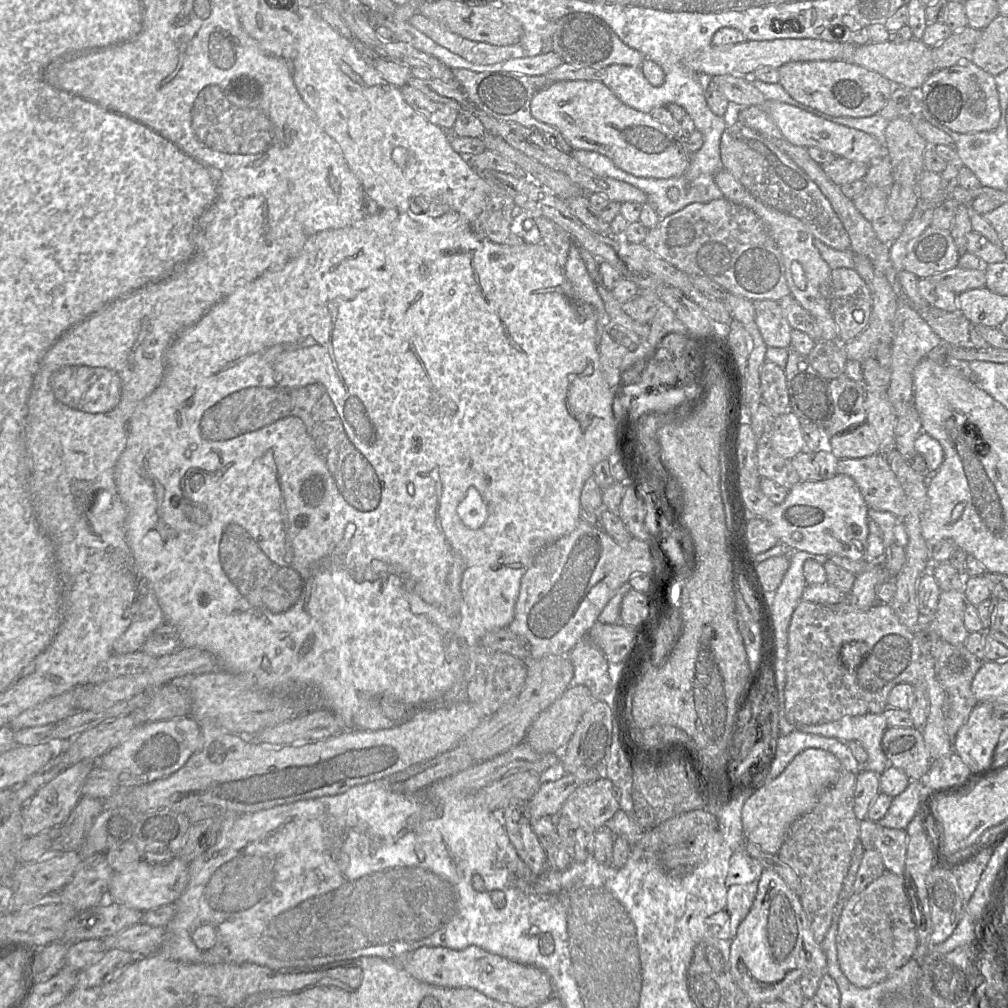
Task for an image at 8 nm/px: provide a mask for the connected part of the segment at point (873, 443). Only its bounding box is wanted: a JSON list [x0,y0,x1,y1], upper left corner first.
[830,422,880,459]

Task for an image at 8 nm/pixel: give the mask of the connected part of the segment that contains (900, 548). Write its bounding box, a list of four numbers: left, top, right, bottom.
[868,508,908,580]

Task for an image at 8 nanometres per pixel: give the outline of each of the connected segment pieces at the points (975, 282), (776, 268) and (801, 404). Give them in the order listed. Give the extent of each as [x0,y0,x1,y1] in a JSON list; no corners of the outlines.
[[927,266,986,294],[643,197,791,302],[784,349,833,432]]

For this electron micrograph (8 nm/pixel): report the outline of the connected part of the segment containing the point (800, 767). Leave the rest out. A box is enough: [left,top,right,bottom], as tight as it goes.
[742,748,842,854]

